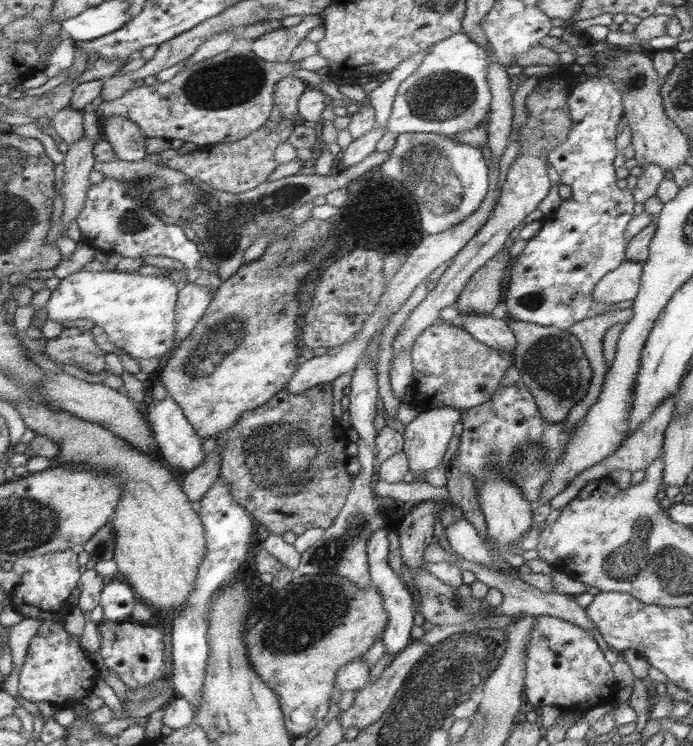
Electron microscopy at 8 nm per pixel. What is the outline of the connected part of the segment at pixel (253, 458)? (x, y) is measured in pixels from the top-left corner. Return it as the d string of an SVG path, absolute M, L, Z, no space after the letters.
M320 383L299 393L291 393L286 389L282 389L266 405L244 413L230 429L224 430L224 432L218 434L215 438L217 448L221 448L219 452L221 458L219 474L227 482L235 498L239 500L240 506L246 507L248 512L252 514L252 517L266 527L270 535L282 536L286 532L293 532L295 535L301 536L310 528L330 528L335 524L336 518L339 517L339 514L347 503L348 494L352 490L350 486L350 474L346 470L346 458L349 457L346 456L346 444L349 444L349 440L346 440L346 432L340 430L340 426L336 424L336 420L332 416L332 402L334 402L334 398L332 398L331 383Z

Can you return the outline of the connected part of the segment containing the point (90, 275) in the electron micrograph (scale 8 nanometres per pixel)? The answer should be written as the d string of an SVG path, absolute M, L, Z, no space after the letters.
M78 271L63 278L58 287L51 291L51 299L47 303L47 318L61 324L73 321L104 328L108 340L134 358L158 358L175 346L178 321L176 311L179 302L179 285L172 278L163 275L140 275L135 272L119 271Z

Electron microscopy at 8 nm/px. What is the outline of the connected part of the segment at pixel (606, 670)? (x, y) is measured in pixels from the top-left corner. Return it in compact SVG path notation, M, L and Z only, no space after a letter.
M538 616L534 633L527 647L525 704L535 709L555 706L562 710L585 714L588 710L608 703L620 686L606 662L600 646L589 632L580 626L555 616Z

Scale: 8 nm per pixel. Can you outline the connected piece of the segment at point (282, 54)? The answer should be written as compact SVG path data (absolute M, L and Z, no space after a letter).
M318 14L304 17L302 22L292 28L280 27L258 39L254 39L252 52L266 62L288 62L292 52L306 39L308 33L322 25L322 19Z

